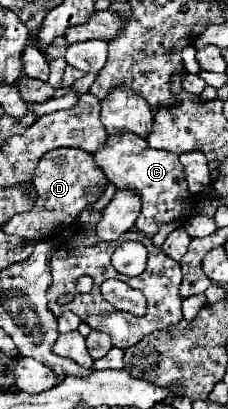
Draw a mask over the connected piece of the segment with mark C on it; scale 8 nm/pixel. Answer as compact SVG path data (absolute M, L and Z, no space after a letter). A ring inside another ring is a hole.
M123 133L123 135L107 135L107 141L99 151L93 155L99 169L107 175L107 179L117 189L137 189L143 201L141 215L137 219L137 229L145 233L147 237L153 237L163 223L177 221L183 211L191 205L193 197L187 189L187 181L183 175L183 167L179 163L179 157L169 151L151 149L145 139L139 139L137 135Z

